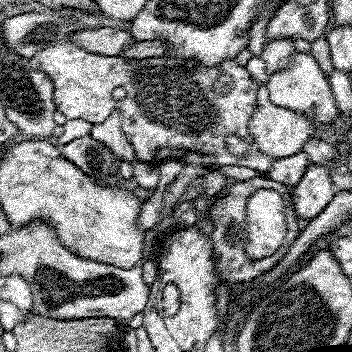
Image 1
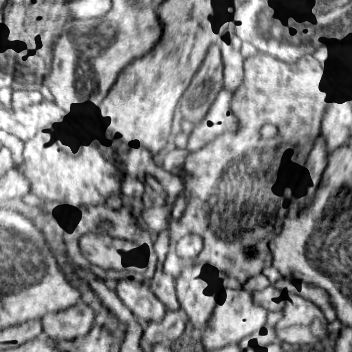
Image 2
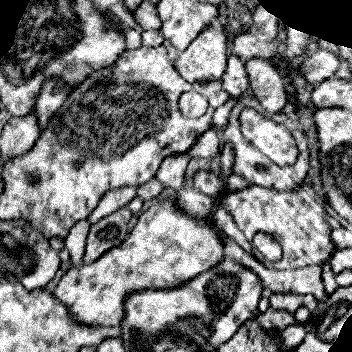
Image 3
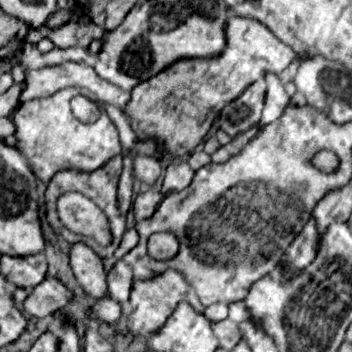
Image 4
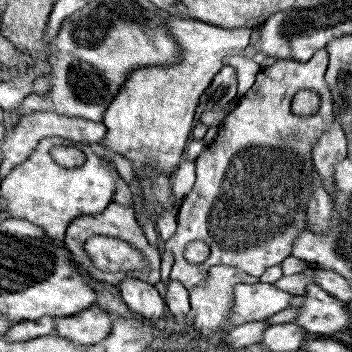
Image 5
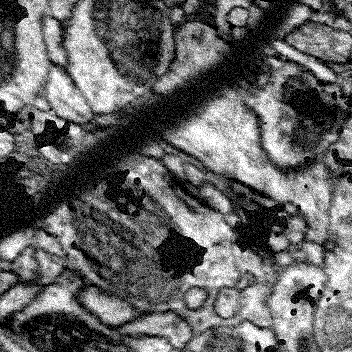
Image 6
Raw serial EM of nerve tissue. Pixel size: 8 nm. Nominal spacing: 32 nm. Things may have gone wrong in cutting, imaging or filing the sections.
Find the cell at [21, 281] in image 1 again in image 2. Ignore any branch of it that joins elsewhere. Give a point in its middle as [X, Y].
[95, 7]

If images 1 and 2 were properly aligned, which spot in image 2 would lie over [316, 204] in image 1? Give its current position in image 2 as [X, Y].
[131, 301]

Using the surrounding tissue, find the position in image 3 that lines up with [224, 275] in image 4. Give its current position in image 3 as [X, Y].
[140, 71]

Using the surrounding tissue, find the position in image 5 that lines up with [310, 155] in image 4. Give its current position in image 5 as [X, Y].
[289, 104]

